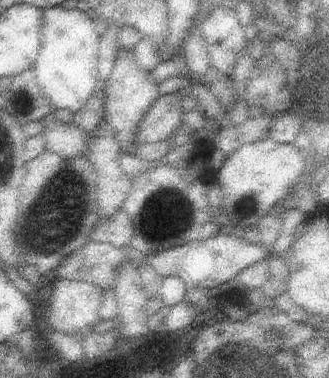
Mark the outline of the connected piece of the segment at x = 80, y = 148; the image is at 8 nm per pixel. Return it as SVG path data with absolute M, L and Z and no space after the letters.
M51 110L45 118L45 129L42 130L45 148L63 158L71 160L79 154L87 155L87 134L83 134L73 122L61 122Z

